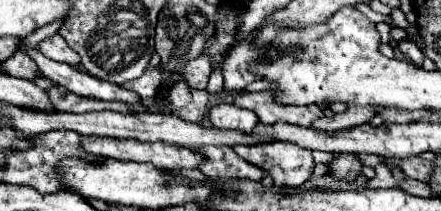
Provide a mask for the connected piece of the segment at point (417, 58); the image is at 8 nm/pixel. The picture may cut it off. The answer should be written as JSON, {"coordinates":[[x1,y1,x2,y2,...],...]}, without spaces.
{"coordinates":[[402,40,402,42,398,44,398,48,400,48,400,52,402,52,410,62,414,62,418,68,422,66,422,62,424,62,424,54,422,54,422,50,420,50,414,42]]}

